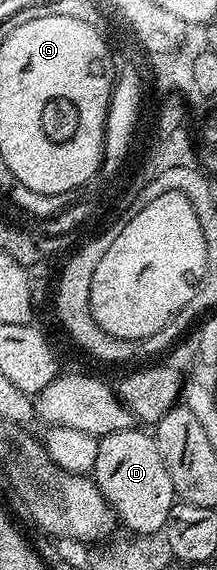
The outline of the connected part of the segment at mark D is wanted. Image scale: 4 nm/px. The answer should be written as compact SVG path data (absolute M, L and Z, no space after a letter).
M133 426L126 430L118 430L114 434L106 434L98 439L98 462L94 462L91 475L96 481L98 490L112 505L117 521L124 524L132 532L140 536L152 536L163 529L166 518L178 497L174 490L174 482L170 482L170 470L166 470L166 462L158 450L155 439L148 436L139 427Z

